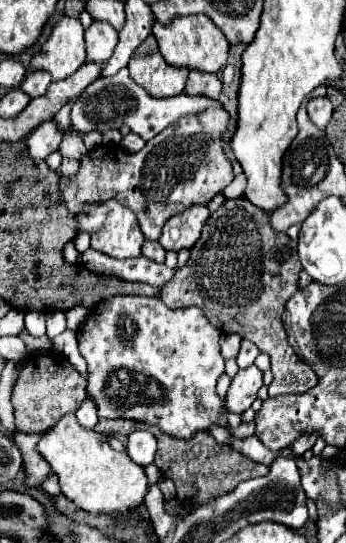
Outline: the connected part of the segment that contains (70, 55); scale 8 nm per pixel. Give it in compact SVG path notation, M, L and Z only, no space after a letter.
M61 17L29 65L33 71L47 71L53 81L61 81L73 75L83 65L83 61L85 39L81 21L73 17Z

